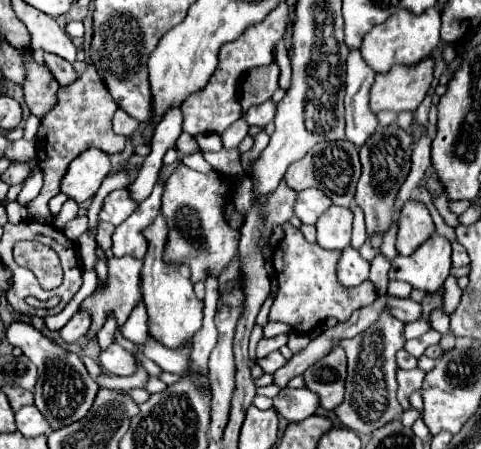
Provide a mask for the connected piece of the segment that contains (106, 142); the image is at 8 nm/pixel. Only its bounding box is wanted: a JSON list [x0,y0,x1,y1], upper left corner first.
[27,64,125,223]

